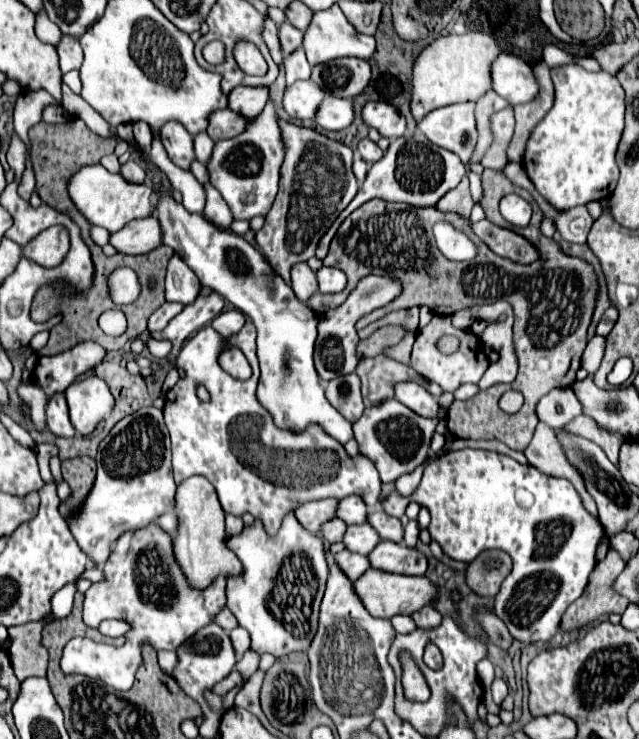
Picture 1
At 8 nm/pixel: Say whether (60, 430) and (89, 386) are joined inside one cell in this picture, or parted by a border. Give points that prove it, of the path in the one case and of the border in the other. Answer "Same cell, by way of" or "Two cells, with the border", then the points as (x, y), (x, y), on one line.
Two cells, with the border (64, 394), (66, 403), (68, 404), (70, 423), (72, 423), (72, 427), (77, 431), (77, 433)

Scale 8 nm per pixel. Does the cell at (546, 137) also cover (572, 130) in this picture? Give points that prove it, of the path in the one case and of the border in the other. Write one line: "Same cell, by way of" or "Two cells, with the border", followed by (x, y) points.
Same cell, by way of (556, 130)

